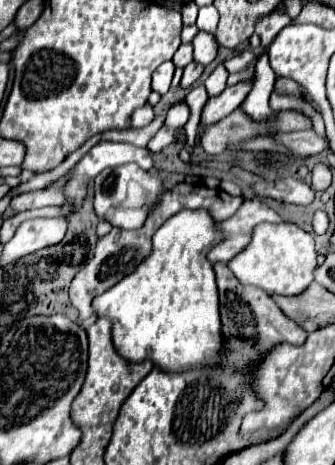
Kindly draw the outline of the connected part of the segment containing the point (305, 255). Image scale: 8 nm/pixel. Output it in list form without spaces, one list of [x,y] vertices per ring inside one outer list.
[[[293,222],[261,224],[255,228],[251,244],[227,266],[241,284],[253,284],[269,296],[297,296],[313,282],[313,272],[317,268],[317,250],[313,236]]]

